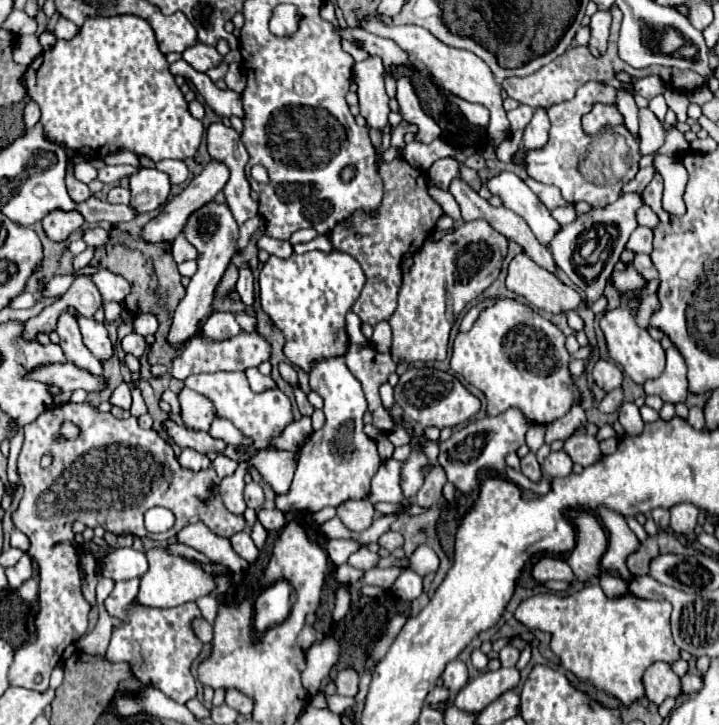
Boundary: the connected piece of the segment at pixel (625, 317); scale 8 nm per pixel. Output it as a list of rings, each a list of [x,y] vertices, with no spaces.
[[[620,305],[616,309],[606,311],[600,317],[600,329],[602,329],[604,337],[606,337],[608,353],[610,353],[612,361],[616,361],[634,383],[644,383],[646,379],[654,379],[654,377],[658,377],[662,373],[666,357],[664,357],[664,349],[662,349],[660,341],[652,339],[646,329],[636,325],[634,315],[626,305]]]

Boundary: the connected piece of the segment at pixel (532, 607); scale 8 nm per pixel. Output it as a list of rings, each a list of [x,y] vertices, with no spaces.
[[[586,585],[582,591],[572,593],[568,597],[560,597],[554,593],[532,595],[518,605],[514,617],[528,629],[540,629],[544,633],[550,633],[552,653],[560,657],[560,665],[566,671],[570,671],[578,681],[594,685],[596,689],[618,699],[624,707],[630,707],[632,703],[644,697],[642,677],[652,663],[656,661],[674,663],[676,659],[680,659],[680,649],[674,645],[670,633],[670,613],[672,613],[672,605],[668,601],[640,599],[632,593],[610,599],[604,595],[600,585]]]

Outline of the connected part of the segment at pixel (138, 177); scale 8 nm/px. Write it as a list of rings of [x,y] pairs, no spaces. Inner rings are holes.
[[[140,167],[138,173],[130,177],[130,195],[130,205],[136,213],[154,211],[166,203],[170,195],[170,179],[162,171]]]

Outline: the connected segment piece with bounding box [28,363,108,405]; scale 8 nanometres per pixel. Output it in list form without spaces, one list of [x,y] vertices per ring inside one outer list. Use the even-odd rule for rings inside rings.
[[[64,363],[64,365],[48,365],[48,367],[38,367],[30,375],[30,379],[42,381],[42,383],[52,383],[60,388],[61,394],[54,398],[54,403],[62,401],[68,403],[72,391],[84,389],[88,393],[104,391],[108,387],[104,375],[92,375],[88,371],[80,371],[74,363]]]

